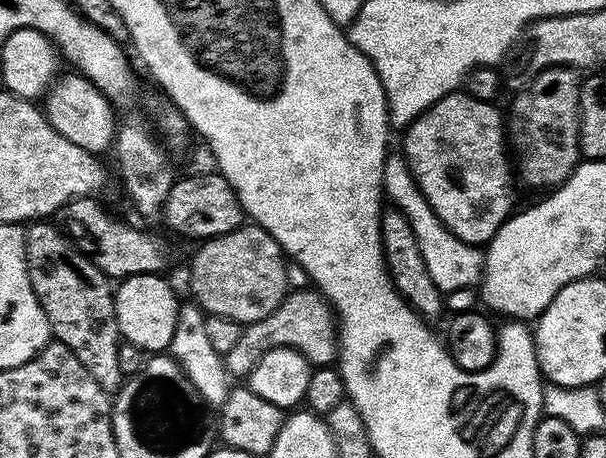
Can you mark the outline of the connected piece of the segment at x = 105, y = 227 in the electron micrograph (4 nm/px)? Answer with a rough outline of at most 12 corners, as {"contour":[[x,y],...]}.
{"contour":[[93,196],[59,213],[73,247],[110,281],[161,274],[155,233],[116,220]]}

